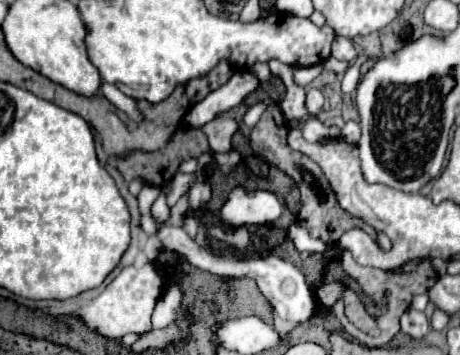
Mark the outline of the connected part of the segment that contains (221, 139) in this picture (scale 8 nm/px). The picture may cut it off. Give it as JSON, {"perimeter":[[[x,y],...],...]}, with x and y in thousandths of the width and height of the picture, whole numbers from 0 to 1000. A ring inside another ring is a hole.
{"perimeter":[[[487,330],[478,341],[457,341],[435,358],[457,403],[457,420],[470,431],[500,431],[504,420],[504,380],[517,369],[517,335]]]}

